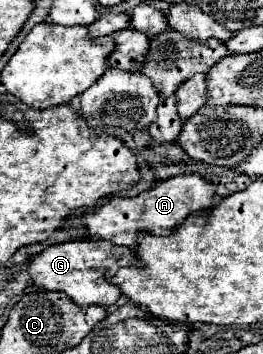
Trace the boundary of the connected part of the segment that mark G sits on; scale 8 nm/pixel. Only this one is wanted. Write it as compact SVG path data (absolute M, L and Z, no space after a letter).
M65 241L49 245L45 251L33 255L29 259L29 275L31 281L47 291L63 291L67 293L77 305L113 305L121 291L119 287L105 281L103 271L117 271L125 265L137 265L135 255L127 247L119 247L109 241Z

